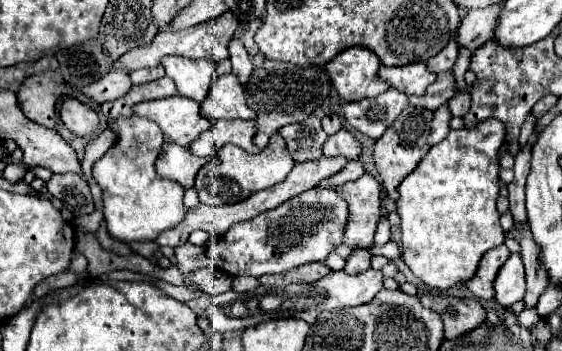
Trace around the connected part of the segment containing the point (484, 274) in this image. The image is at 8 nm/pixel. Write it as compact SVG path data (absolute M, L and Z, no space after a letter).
M506 245L490 249L482 257L476 275L472 279L468 279L466 283L462 283L462 285L468 287L478 299L492 301L494 299L494 279L496 279L496 273L498 273L500 265L504 265L504 261L508 259L508 255L510 255L510 251L508 251Z

